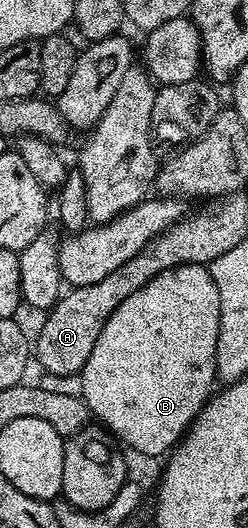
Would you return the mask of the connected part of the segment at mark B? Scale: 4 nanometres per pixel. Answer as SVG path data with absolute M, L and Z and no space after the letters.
M182 264L157 274L153 282L141 286L137 294L129 294L113 310L97 338L97 346L93 346L93 354L89 354L89 362L85 362L81 395L92 417L120 445L128 444L143 456L166 457L213 395L217 384L215 359L220 326L221 298L210 267Z

